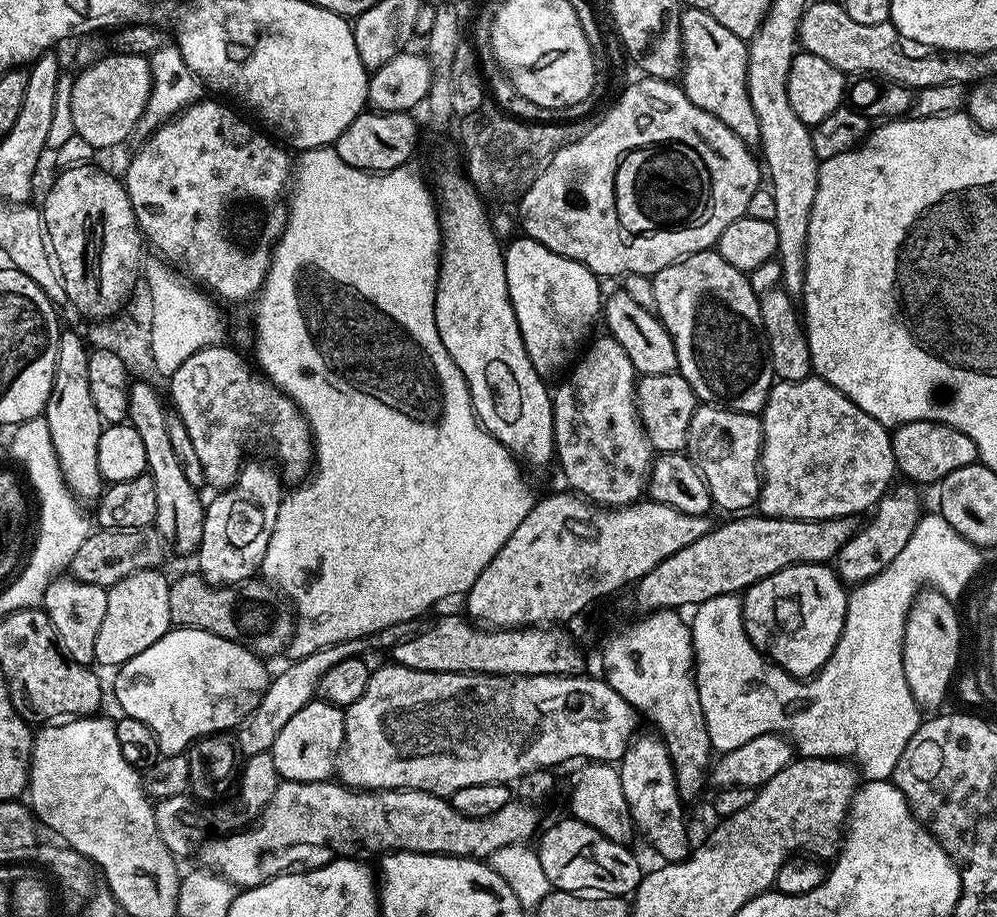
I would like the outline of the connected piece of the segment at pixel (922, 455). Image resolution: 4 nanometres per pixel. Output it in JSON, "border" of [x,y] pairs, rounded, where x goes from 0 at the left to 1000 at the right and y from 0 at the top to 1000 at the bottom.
{"border":[[[918,458],[902,463],[895,471],[895,485],[900,516],[919,530],[942,529],[949,517],[957,517],[957,513],[965,513],[965,508],[973,508],[981,502],[977,482],[973,482],[973,478],[965,473],[965,469],[943,462],[940,458]]]}

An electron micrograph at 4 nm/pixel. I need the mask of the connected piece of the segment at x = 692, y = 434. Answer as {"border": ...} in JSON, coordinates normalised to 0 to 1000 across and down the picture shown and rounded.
{"border":[[[703,439],[692,456],[688,496],[704,517],[715,551],[726,561],[746,561],[759,553],[762,544],[762,487],[766,463],[761,453],[734,449],[716,441]]]}

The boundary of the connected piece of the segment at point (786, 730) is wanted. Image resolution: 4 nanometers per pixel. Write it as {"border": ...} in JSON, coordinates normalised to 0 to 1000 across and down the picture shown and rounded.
{"border":[[[924,562],[913,591],[909,591],[901,609],[897,609],[885,626],[858,638],[857,643],[852,644],[849,678],[841,704],[837,704],[837,713],[822,732],[809,739],[799,739],[787,733],[754,703],[748,691],[746,660],[741,649],[721,650],[704,656],[693,668],[692,684],[698,714],[700,761],[704,766],[704,779],[708,783],[708,796],[715,817],[725,822],[740,818],[744,809],[752,809],[752,805],[760,805],[760,800],[781,798],[789,802],[803,826],[849,829],[858,833],[871,851],[895,851],[901,827],[905,827],[905,818],[909,818],[909,809],[917,805],[925,788],[925,773],[913,757],[913,748],[909,748],[905,726],[911,666],[928,639],[934,639],[952,652],[965,649],[967,640],[978,630],[983,619],[983,606],[984,599],[961,582],[947,563]]]}

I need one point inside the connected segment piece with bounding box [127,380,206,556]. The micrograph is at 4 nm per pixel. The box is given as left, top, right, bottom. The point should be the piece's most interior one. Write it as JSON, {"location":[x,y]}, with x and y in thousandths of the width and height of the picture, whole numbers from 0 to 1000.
{"location":[181,565]}

